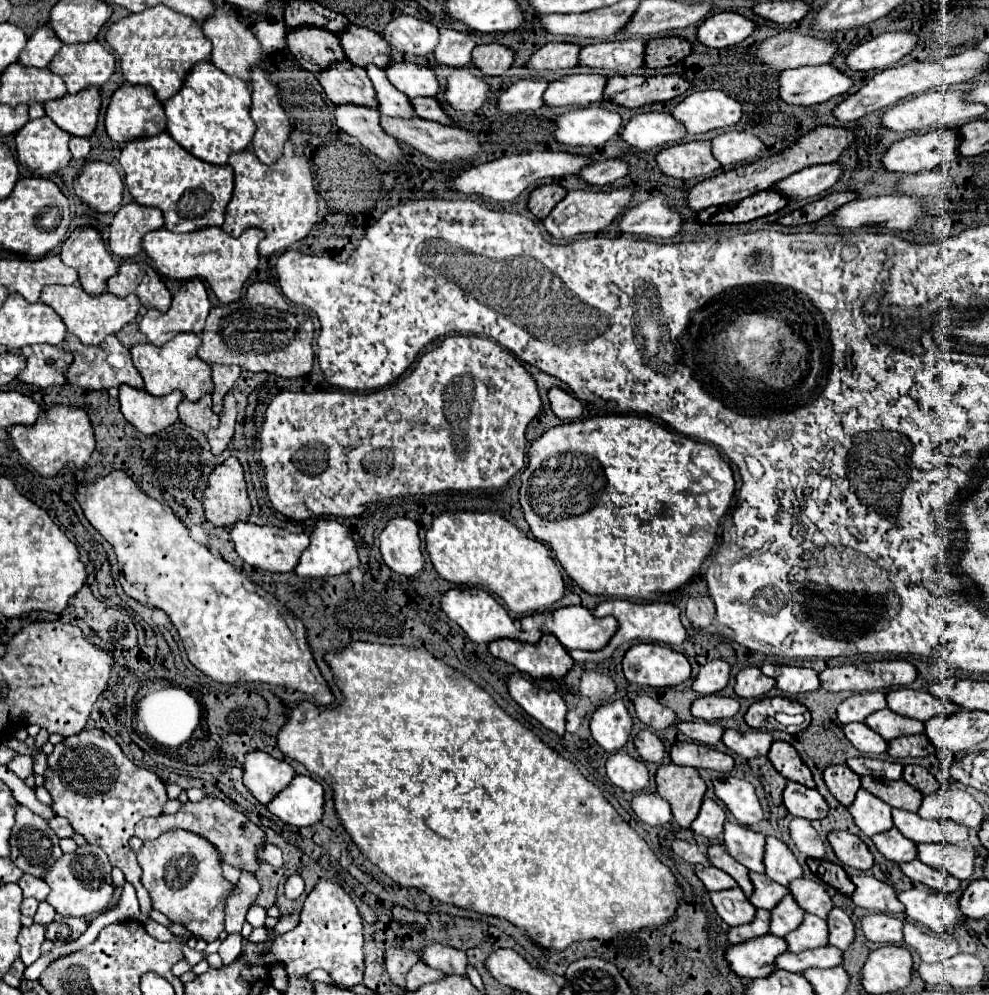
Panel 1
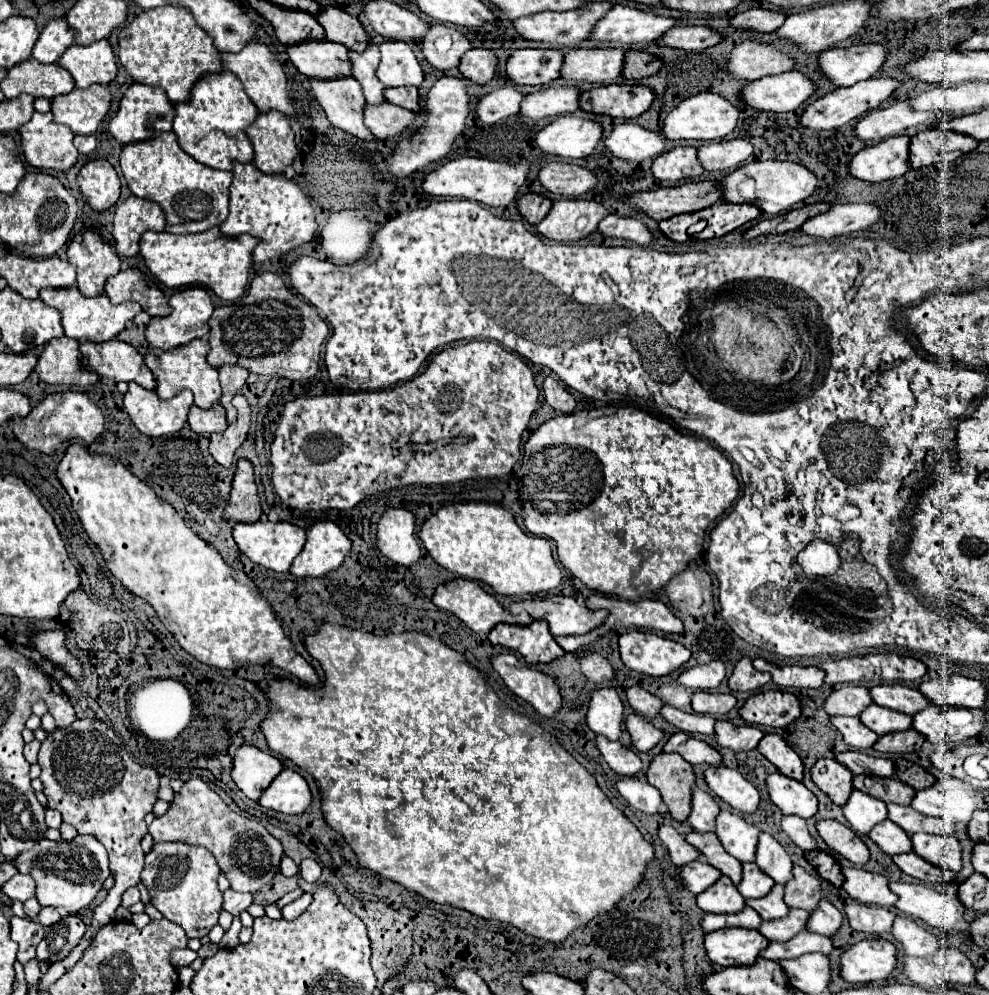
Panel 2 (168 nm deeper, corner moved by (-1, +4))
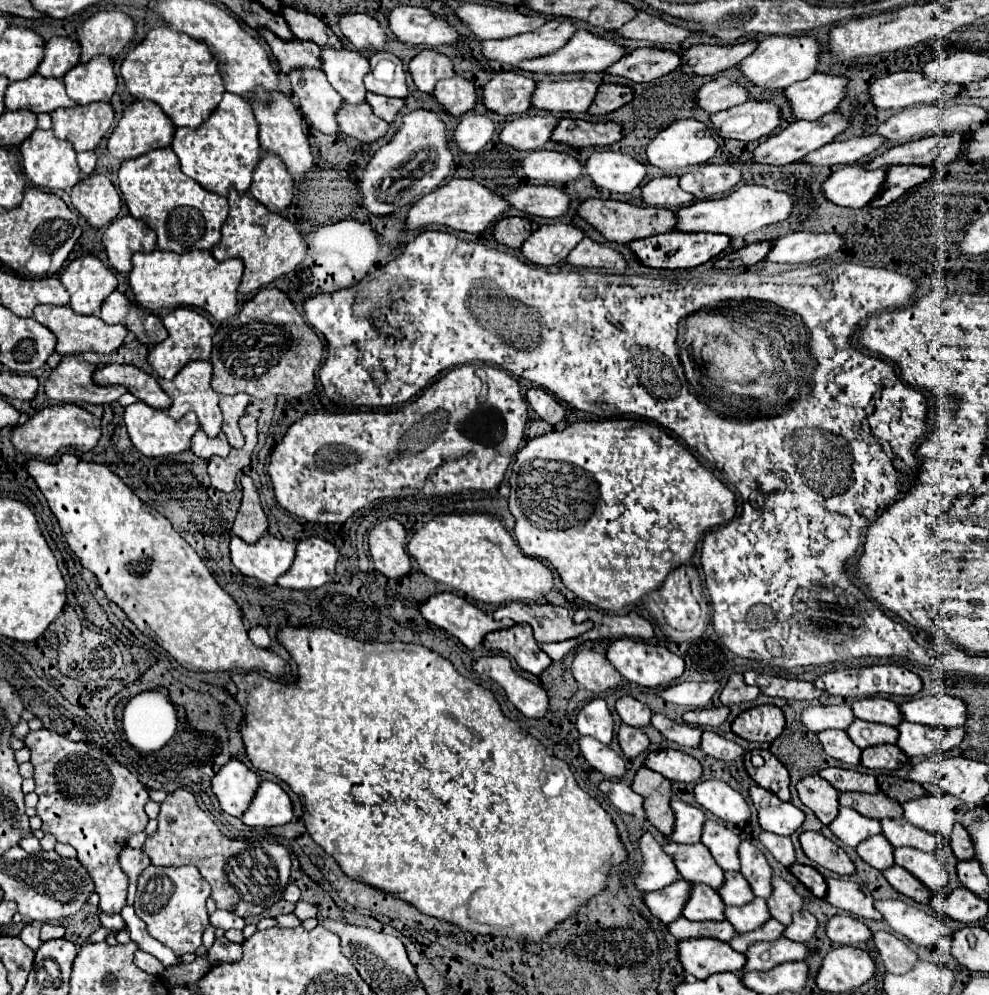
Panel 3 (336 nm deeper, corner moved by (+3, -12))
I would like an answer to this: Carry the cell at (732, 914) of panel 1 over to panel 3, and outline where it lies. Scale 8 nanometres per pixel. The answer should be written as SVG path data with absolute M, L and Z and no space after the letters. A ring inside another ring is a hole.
M692 884L682 914L688 920L724 920L724 904L716 890L706 888L706 884Z

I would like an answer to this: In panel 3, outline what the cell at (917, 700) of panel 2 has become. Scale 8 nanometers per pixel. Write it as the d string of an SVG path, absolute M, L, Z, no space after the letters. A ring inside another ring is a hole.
M862 698L852 702L850 708L856 718L866 722L878 722L888 726L898 726L902 722L898 706L886 698Z

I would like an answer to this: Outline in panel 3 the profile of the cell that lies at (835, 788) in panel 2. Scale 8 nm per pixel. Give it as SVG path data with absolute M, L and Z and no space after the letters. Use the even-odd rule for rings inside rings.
M818 774L802 778L796 784L798 796L806 808L810 808L822 824L830 824L838 816L838 790L832 788Z

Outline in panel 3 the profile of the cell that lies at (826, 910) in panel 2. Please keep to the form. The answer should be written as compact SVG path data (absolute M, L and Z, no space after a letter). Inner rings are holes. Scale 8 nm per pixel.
M798 910L792 914L792 922L784 928L782 936L790 938L794 942L806 942L814 936L816 928L818 928L816 918L808 910Z

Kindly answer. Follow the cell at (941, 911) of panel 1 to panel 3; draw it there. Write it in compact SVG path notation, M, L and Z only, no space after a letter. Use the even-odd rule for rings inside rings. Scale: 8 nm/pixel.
M876 900L874 908L882 914L886 924L894 932L906 936L916 946L930 946L940 936L952 934L952 930L942 922L902 900Z

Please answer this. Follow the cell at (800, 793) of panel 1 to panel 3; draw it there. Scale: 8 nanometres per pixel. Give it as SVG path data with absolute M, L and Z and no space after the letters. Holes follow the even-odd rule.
M760 786L750 788L750 800L758 812L758 824L766 832L790 836L792 832L796 832L800 828L800 824L804 820L802 810L798 810L790 802L782 802L770 790L764 790Z

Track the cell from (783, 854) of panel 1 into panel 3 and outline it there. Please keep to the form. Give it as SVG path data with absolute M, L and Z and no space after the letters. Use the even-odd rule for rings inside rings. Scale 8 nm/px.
M742 842L738 846L738 858L740 858L740 874L748 880L754 896L760 898L768 898L772 892L772 884L770 884L770 876L772 870L764 858L764 854L752 846L750 842Z

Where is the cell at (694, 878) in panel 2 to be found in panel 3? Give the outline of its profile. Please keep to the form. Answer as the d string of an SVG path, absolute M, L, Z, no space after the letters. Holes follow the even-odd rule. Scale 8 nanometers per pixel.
M678 880L658 892L644 894L642 900L662 924L670 924L670 920L676 920L682 914L682 904L686 902L686 886L690 886L688 880Z

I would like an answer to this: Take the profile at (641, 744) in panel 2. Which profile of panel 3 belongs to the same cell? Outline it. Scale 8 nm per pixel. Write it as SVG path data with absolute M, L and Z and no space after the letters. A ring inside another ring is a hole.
M628 724L620 726L620 730L618 730L618 742L620 742L622 752L628 758L634 758L634 756L646 752L646 748L650 744L648 736L640 728L634 728L634 726L628 726Z

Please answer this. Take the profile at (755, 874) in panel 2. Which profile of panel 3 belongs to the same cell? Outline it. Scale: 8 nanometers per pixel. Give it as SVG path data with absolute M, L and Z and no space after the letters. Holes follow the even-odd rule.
M726 872L724 884L718 888L718 894L726 906L742 906L754 898L750 886L746 884L746 878L740 872Z

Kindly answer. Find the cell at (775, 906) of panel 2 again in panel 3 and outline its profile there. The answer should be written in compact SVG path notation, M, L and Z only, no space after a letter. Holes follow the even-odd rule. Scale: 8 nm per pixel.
M754 898L752 902L748 902L744 906L726 906L724 918L734 926L736 932L742 934L742 932L760 928L770 918L770 912L766 908L764 898Z

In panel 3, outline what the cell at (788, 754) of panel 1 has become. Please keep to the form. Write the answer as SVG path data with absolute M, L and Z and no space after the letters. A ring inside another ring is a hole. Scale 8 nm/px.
M752 750L752 752L748 752L744 756L744 766L746 766L746 772L750 774L750 778L758 786L774 792L784 802L790 800L790 790L788 790L790 776L788 776L786 768L776 760L776 756L772 756L768 750ZM752 754L760 754L764 758L764 764L760 768L752 766L752 762L750 762Z

